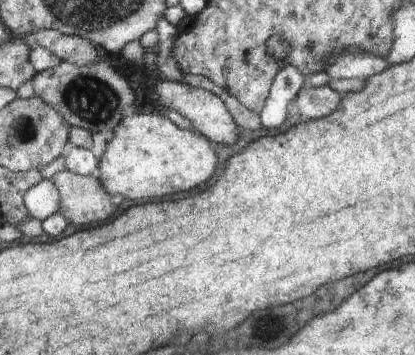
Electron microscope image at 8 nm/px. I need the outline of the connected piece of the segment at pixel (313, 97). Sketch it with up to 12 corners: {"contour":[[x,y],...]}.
{"contour":[[306,81],[294,108],[303,118],[321,118],[335,110],[341,94]]}

